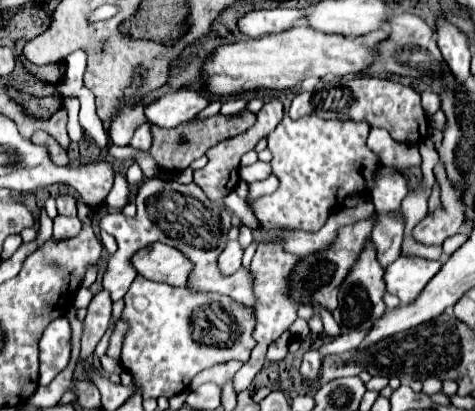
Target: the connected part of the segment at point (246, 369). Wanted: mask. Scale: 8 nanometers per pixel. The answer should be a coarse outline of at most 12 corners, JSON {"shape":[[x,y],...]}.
{"shape":[[281,240],[253,256],[255,340],[235,374],[235,392],[251,386],[267,346],[297,318],[291,274],[299,256]]}

